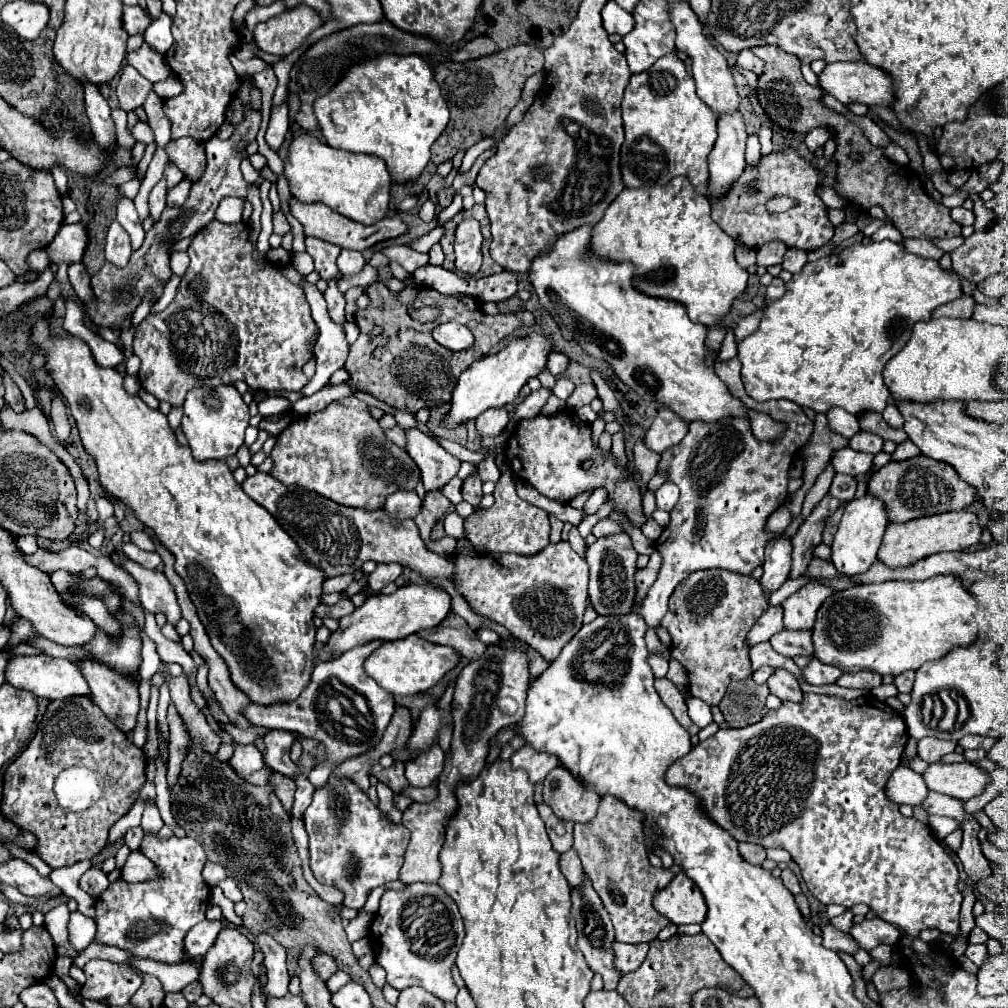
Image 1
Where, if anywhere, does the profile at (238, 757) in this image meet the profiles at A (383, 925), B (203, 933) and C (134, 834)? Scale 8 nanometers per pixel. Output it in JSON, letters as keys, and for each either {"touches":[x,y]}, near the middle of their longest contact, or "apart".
{"A":"apart","B":"apart","C":"apart"}

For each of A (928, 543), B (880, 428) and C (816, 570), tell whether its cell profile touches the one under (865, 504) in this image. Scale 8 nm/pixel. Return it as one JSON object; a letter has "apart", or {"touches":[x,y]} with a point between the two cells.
{"A":{"touches":[881,542]},"B":"apart","C":{"touches":[834,568]}}

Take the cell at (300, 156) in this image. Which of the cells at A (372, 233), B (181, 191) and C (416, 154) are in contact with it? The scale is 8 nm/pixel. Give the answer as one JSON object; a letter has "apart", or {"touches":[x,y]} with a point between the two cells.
{"A":{"touches":[338,212]},"B":"apart","C":{"touches":[363,153]}}

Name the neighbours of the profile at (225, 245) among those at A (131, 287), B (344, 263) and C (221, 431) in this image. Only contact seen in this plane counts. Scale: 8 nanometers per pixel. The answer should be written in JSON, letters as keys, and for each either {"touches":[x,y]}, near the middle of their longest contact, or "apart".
{"A":{"touches":[204,225]},"B":"apart","C":{"touches":[204,386]}}

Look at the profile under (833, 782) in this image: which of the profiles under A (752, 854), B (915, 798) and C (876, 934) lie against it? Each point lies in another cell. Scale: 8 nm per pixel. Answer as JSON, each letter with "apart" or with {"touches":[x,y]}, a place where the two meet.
{"A":{"touches":[754,843]},"B":{"touches":[886,785]},"C":{"touches":[887,921]}}

